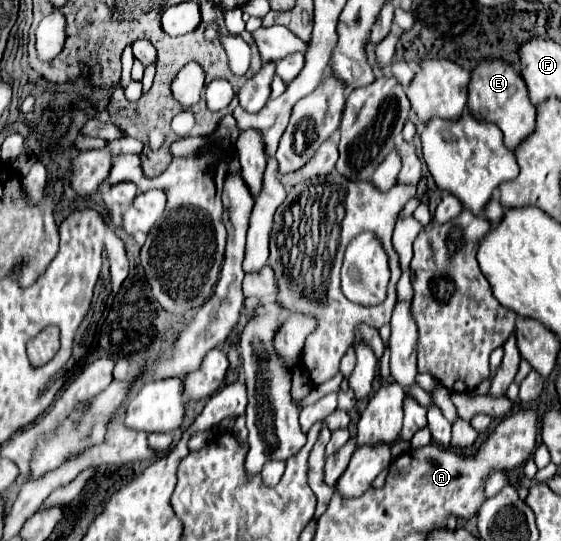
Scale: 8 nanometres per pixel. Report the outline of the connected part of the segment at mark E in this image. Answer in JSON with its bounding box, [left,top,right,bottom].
[467,60,535,150]

